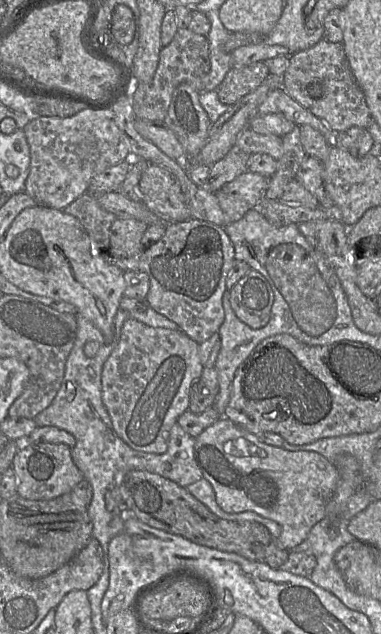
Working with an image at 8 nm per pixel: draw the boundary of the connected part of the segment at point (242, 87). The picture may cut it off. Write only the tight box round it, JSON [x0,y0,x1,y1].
[217,61,269,106]

